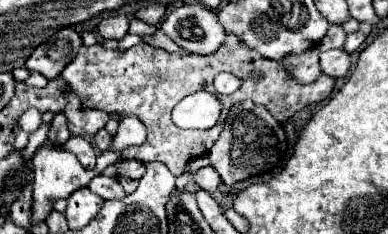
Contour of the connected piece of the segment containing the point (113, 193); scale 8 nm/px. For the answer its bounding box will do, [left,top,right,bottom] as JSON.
[88,175,126,199]

